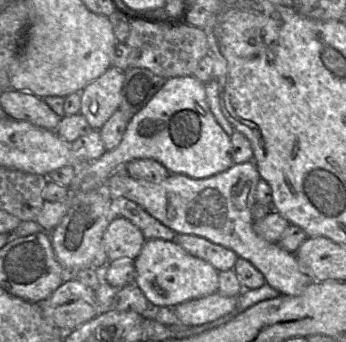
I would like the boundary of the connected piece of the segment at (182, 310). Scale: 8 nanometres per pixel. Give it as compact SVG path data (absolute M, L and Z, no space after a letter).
M219 292L198 299L188 300L173 307L177 318L186 326L212 322L232 312L237 297L227 297Z

